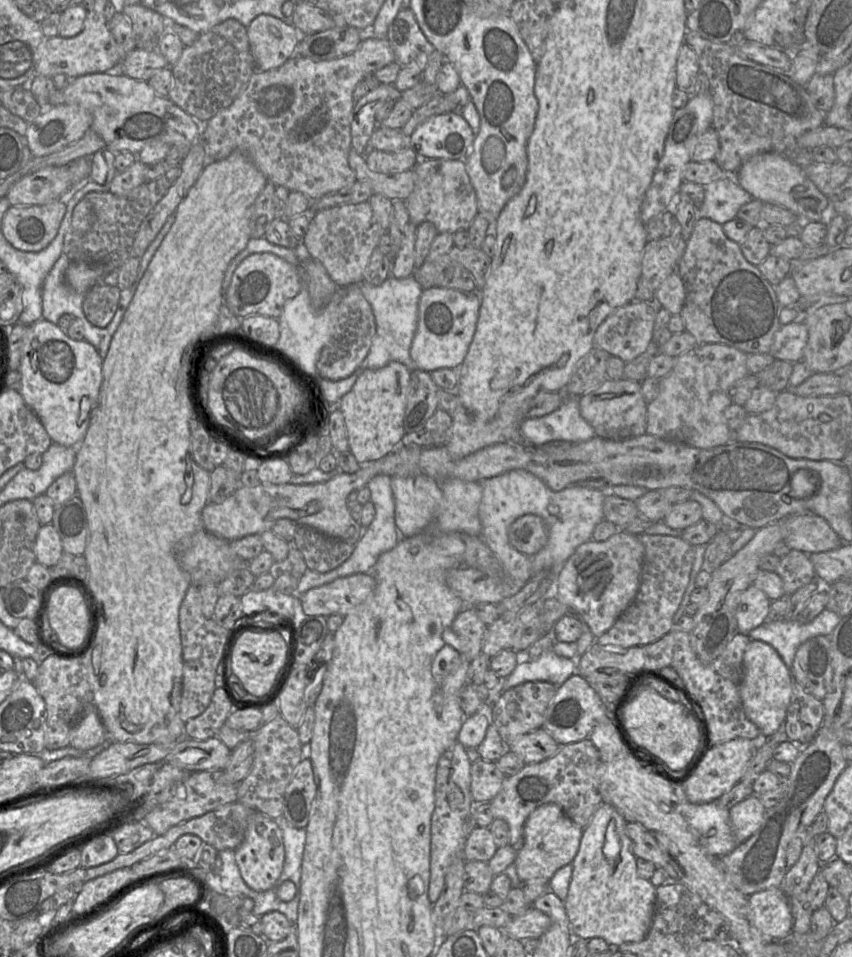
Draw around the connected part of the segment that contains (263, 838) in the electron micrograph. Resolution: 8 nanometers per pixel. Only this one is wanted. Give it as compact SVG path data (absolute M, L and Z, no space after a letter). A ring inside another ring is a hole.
M252 812L248 818L244 839L234 851L241 877L251 889L263 892L274 887L285 860L283 834L275 819L261 812Z

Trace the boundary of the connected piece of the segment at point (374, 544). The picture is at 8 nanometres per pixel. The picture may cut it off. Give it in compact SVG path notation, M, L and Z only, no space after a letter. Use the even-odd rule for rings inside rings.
M377 475L373 477L367 484L371 492L371 500L375 506L375 518L367 528L367 531L361 536L354 547L351 556L337 568L320 573L308 569L299 579L299 584L296 589L296 595L301 596L312 588L316 588L334 581L340 577L347 577L357 573L372 573L379 557L393 548L401 540L396 523L395 523L395 500L391 488L391 477L388 475Z

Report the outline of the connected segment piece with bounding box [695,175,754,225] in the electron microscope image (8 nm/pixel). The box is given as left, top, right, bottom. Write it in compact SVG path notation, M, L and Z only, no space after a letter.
M726 175L719 180L705 185L704 189L704 201L699 209L695 208L696 219L708 218L721 225L734 219L737 216L740 207L754 199L738 184L738 182L734 179L734 176L730 175Z

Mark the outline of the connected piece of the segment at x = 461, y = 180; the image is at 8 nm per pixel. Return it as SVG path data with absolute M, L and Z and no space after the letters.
M420 159L413 170L416 173L416 185L404 200L410 222L416 226L425 221L432 222L438 233L454 234L458 230L468 230L478 214L478 205L464 160Z

